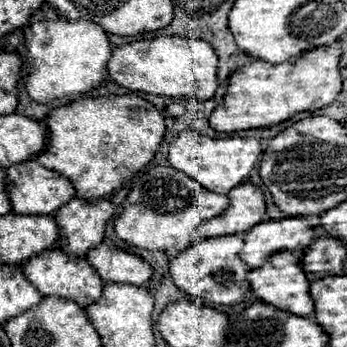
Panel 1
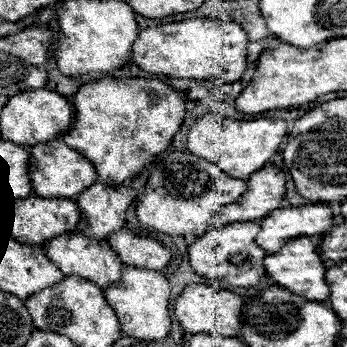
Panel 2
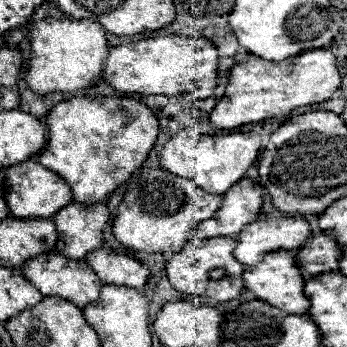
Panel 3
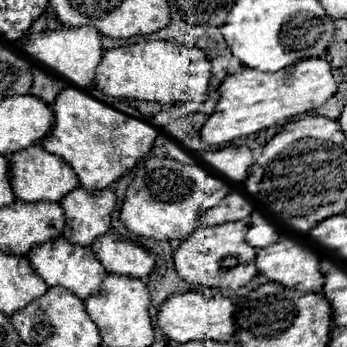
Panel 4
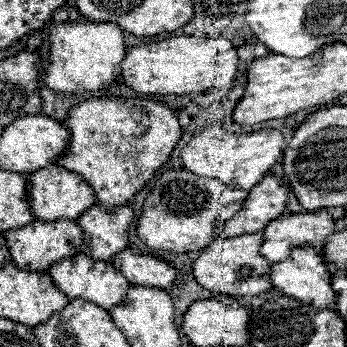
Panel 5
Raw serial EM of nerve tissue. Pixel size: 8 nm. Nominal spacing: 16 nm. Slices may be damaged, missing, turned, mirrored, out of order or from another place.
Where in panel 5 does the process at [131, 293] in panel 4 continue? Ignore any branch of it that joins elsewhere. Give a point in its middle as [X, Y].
[146, 317]

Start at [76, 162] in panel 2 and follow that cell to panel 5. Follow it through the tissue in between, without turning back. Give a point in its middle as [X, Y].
[54, 194]

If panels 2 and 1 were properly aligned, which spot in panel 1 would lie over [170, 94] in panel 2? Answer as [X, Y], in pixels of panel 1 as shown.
[150, 111]

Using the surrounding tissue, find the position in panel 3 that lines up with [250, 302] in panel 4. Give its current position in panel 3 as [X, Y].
[236, 315]

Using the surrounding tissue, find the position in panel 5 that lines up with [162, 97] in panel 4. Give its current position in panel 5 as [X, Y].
[191, 89]

